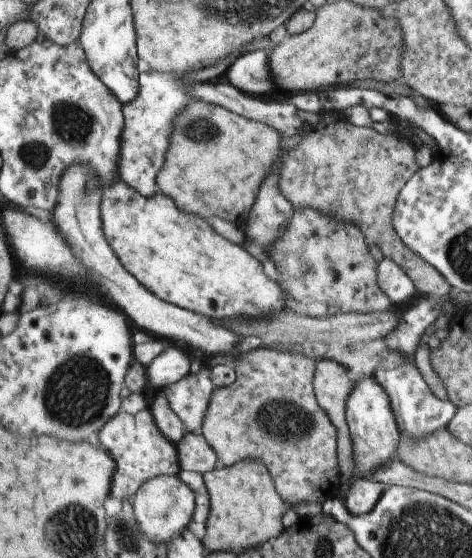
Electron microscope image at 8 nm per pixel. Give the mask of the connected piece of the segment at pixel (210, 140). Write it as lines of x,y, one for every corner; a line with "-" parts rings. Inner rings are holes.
191,98
188,101
188,107
186,107
186,109
184,109
174,121
174,131
172,131
170,147
168,147
168,151
166,151
166,161
164,161
164,167
160,169
160,173
156,175
158,193
170,196
170,199
176,203
176,207
178,207
178,209
182,209
184,213
200,215
200,217
204,217
204,219
208,219
208,217
212,217
212,215
214,215
214,217
222,217
222,219
226,219
226,221
238,223
238,221
244,221
244,219
246,219
246,215
250,213
250,207
252,207
252,203
254,203
254,199
256,199
256,195
258,195
260,183
262,183
262,181
272,173
272,169
274,169
274,167
278,167
278,177
280,177
280,179
278,179
278,189
280,189
280,193
286,197
293,207
312,207
312,209
316,209
318,213
322,213
322,215
326,215
326,217
334,217
334,219
336,219
336,221
340,221
340,223
342,223
342,221
352,221
354,225
360,225
360,229
362,229
362,233
364,233
367,243
370,243
370,245
376,245
376,247
382,251
384,258
391,259
396,263
396,265
399,265
402,268
402,271
410,277
410,281
414,283
417,293
424,293
424,295
428,295
430,297
448,296
451,288
448,280
437,269
434,269
428,261
424,261
422,257
415,254
409,247
406,247
404,242
398,237
393,226
393,213
398,194
401,192
404,185
412,179
412,175
420,169
416,162
417,146
410,142
407,137
402,137
402,139
400,139
398,135
396,135
396,137
390,137
390,135
376,133
374,129
356,129
356,131
350,131
350,127
348,127
346,123
344,123
344,129
342,129
342,127
340,127
340,123
338,123
338,121
343,119
343,113
340,113
340,111
322,112
322,115
324,115
324,117
322,117
322,121
330,121
326,127
320,127
320,123
318,123
318,125
314,125
314,127
308,127
308,129
304,129
304,135
302,135
300,143
298,143
294,149
282,149
282,135
280,135
276,129
272,129
270,125
266,125
266,123
258,123
258,121
252,121
252,119
244,119
244,117
236,115
233,111
226,111
224,107
220,107
219,105
-
340,139
342,139
342,143
350,145
350,147
348,147
348,151
346,151
344,155
342,155
342,153
338,153
338,149
340,149
338,141
340,141

